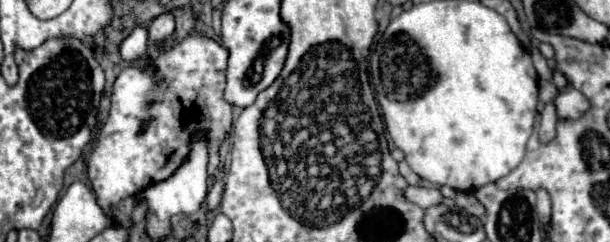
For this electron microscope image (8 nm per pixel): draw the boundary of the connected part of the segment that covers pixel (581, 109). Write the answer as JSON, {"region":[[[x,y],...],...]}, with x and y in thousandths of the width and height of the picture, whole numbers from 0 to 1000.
{"region":[[[938,351],[915,376],[911,393],[911,450],[918,492],[951,492],[964,459],[964,442],[967,442],[964,409]]]}

